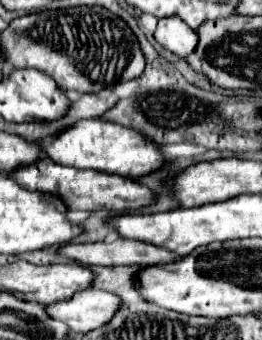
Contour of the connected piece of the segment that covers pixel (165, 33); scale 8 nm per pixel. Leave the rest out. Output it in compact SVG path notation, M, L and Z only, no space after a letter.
M176 17L162 19L156 27L154 37L160 45L164 45L168 51L172 51L180 57L192 55L198 45L198 33Z

